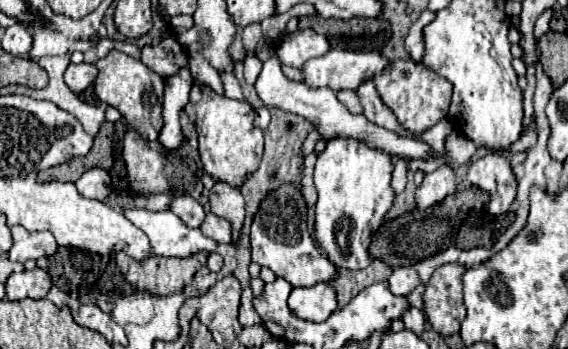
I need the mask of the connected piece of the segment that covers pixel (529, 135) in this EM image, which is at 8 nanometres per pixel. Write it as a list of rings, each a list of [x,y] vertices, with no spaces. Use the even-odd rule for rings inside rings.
[[[532,117],[532,123],[526,127],[526,131],[522,133],[522,137],[512,145],[512,149],[503,151],[501,154],[510,161],[512,153],[516,153],[516,151],[528,151],[528,147],[534,147],[534,145],[536,145],[536,121]]]

